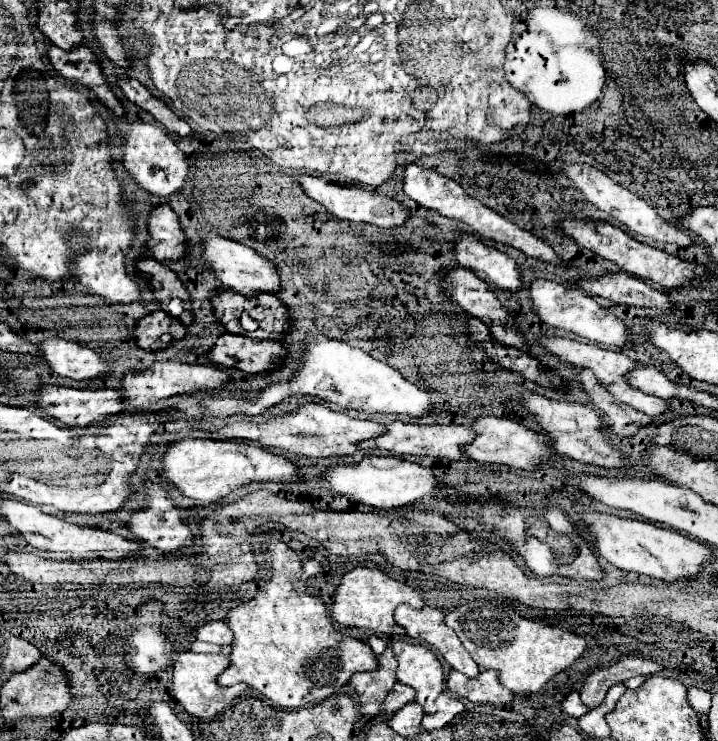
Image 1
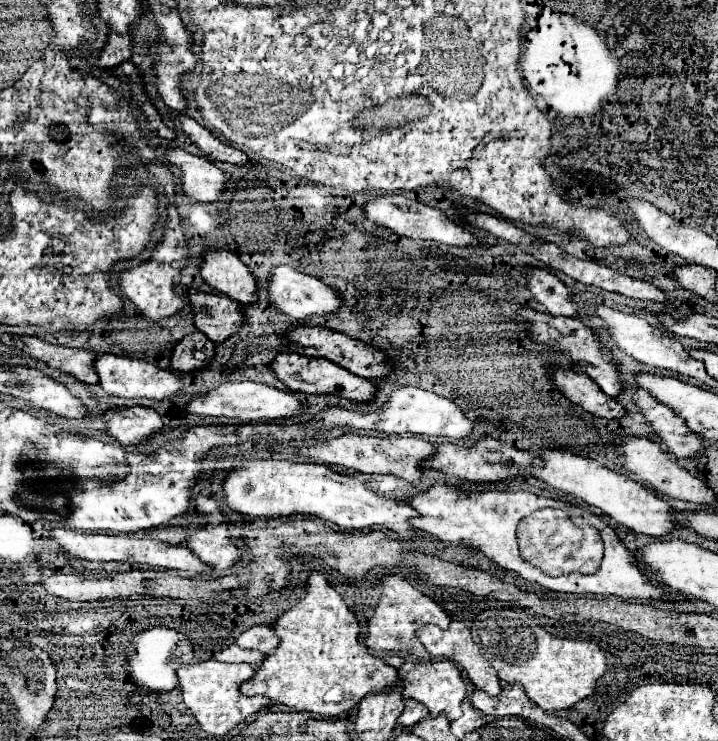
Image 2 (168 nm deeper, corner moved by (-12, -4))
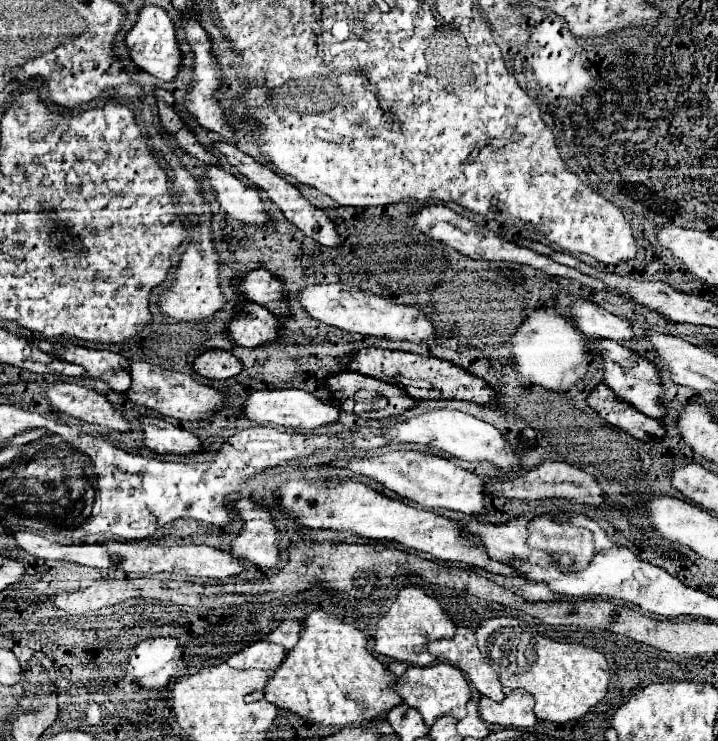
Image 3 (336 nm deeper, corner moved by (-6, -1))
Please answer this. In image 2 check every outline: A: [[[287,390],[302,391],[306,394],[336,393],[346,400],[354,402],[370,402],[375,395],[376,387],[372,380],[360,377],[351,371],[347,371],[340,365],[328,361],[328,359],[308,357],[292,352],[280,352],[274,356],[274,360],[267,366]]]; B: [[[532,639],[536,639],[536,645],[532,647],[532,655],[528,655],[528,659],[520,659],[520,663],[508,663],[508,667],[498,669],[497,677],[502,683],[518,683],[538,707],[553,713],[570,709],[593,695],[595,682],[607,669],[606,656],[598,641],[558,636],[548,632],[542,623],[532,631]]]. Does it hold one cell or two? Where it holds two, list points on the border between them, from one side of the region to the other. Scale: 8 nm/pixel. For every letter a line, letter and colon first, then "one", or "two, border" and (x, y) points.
A: one
B: one

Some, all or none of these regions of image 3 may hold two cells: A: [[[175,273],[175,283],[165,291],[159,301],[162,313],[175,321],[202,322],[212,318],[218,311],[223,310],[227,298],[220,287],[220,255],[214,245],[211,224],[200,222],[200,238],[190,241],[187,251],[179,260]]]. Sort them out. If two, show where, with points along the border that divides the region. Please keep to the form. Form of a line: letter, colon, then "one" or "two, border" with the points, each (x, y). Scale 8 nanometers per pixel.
A: one

